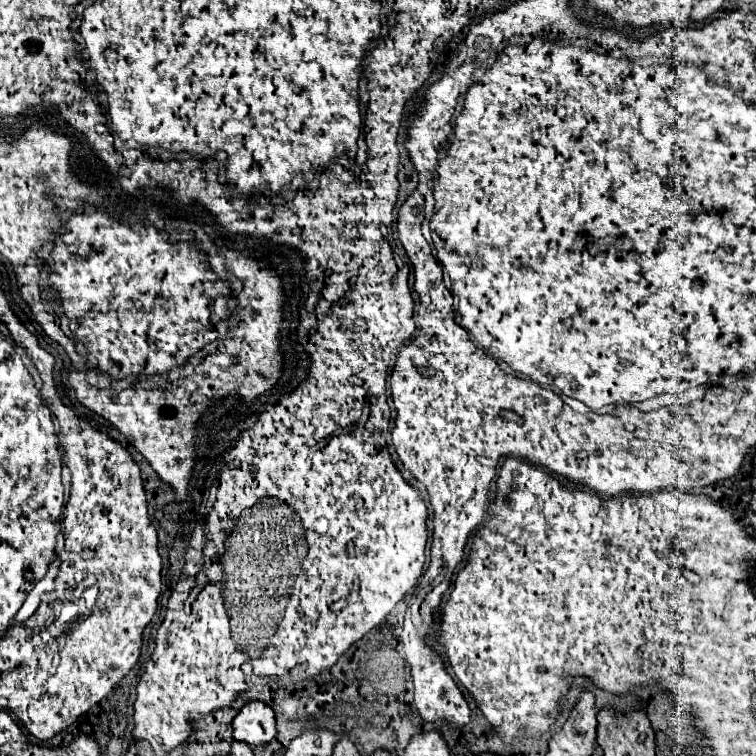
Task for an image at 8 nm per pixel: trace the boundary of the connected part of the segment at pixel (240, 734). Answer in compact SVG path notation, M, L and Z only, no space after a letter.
M262 701L246 703L232 721L234 739L250 747L264 747L276 737L274 711Z

